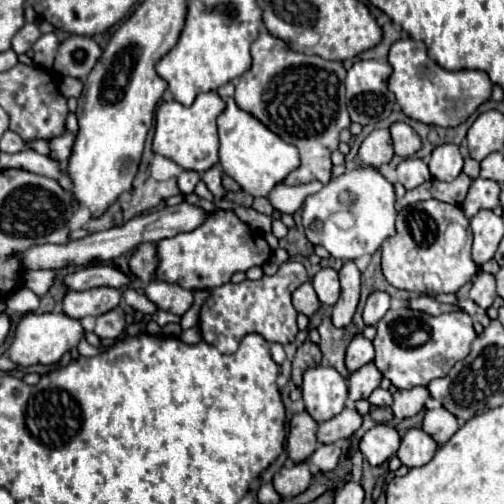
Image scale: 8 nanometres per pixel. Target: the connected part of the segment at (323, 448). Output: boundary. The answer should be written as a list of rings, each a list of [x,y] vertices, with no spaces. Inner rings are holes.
[[[318,445],[318,449],[310,455],[310,463],[318,467],[320,473],[328,473],[338,465],[340,449],[338,445]]]

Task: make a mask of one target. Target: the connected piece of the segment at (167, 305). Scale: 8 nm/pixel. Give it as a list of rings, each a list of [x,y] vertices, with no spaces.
[[[152,281],[146,287],[146,297],[158,305],[158,309],[174,313],[174,315],[184,315],[192,303],[194,303],[194,295],[188,289],[182,289],[180,285],[172,285],[172,283],[158,283]]]

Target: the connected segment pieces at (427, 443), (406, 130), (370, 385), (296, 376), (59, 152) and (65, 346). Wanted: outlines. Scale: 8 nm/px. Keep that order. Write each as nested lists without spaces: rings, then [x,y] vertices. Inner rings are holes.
[[[408,429],[408,433],[402,439],[402,445],[398,449],[398,457],[406,467],[422,467],[426,465],[438,449],[438,443],[424,433],[422,429]]]
[[[394,123],[390,127],[390,135],[394,143],[394,153],[398,157],[412,157],[422,147],[416,131],[406,123]]]
[[[368,363],[356,373],[352,373],[348,379],[348,401],[356,403],[360,399],[368,399],[370,393],[380,385],[380,379],[382,373],[376,369],[374,363]]]
[[[304,341],[298,351],[296,357],[292,361],[292,383],[296,387],[302,385],[302,375],[304,371],[308,371],[310,367],[318,367],[322,361],[322,353],[318,349],[318,345],[314,345],[312,341]]]
[[[66,131],[62,137],[56,137],[56,139],[50,139],[50,157],[60,161],[60,163],[66,163],[72,155],[72,147],[74,147],[74,135],[70,131]]]
[[[28,313],[16,327],[14,339],[10,341],[10,359],[18,365],[30,367],[30,365],[52,365],[58,363],[60,357],[84,339],[86,331],[78,319],[70,319],[64,313]]]

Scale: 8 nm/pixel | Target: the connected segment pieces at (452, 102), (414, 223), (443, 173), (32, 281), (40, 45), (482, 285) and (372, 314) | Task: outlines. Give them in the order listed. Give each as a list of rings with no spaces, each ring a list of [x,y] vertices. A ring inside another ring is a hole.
[[[400,39],[392,43],[388,63],[394,69],[388,79],[388,87],[396,95],[404,115],[426,125],[456,127],[464,123],[484,101],[488,101],[492,93],[492,83],[484,71],[446,71],[428,57],[426,45],[416,39]]]
[[[436,199],[402,209],[396,217],[396,235],[382,243],[382,271],[390,285],[418,295],[456,293],[478,273],[470,257],[472,231],[460,207]]]
[[[438,145],[434,151],[432,151],[432,159],[428,163],[430,167],[430,173],[434,179],[440,179],[440,181],[452,181],[460,175],[462,171],[462,155],[458,151],[456,145]]]
[[[26,271],[26,273],[22,273],[24,285],[40,297],[48,293],[48,289],[54,285],[54,279],[56,279],[56,271]]]
[[[54,33],[42,35],[36,43],[34,43],[34,65],[38,65],[40,69],[50,71],[52,69],[52,61],[56,55],[60,39]]]
[[[480,271],[470,287],[470,299],[480,305],[482,309],[488,309],[496,297],[496,279],[490,273]]]
[[[382,291],[372,293],[364,305],[364,323],[376,325],[388,309],[390,309],[390,297]]]

